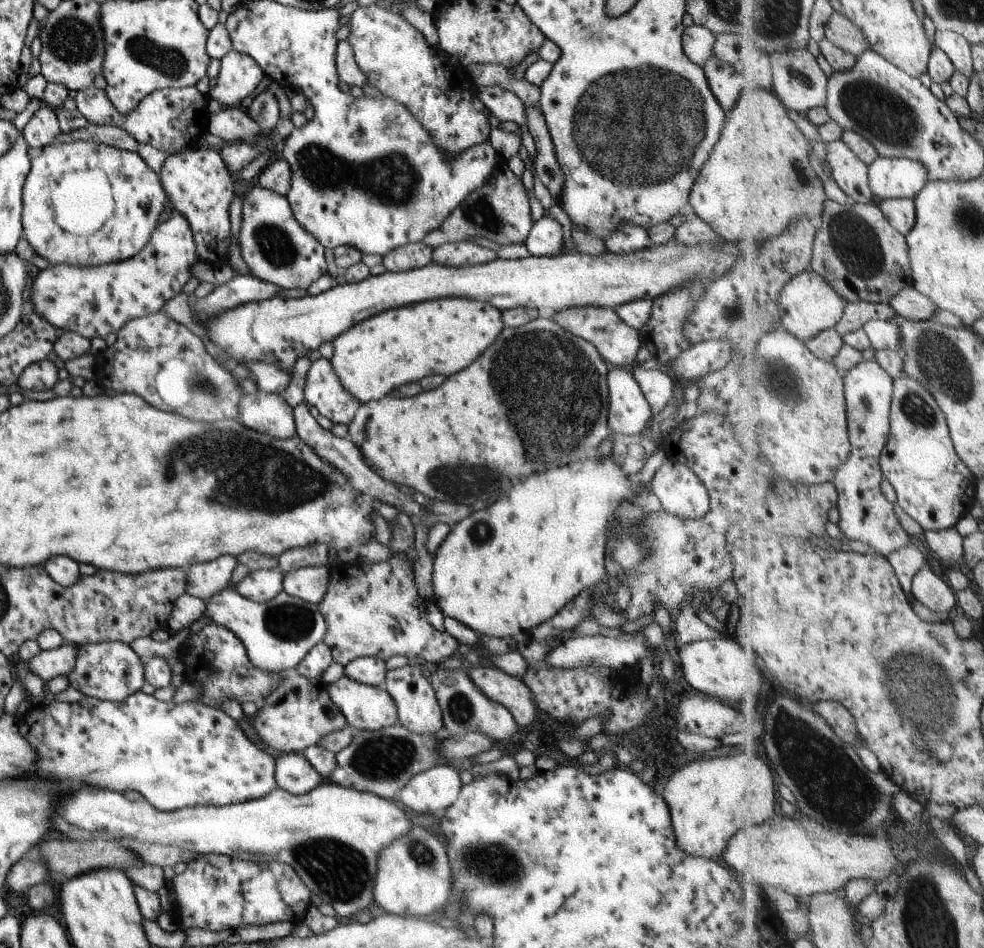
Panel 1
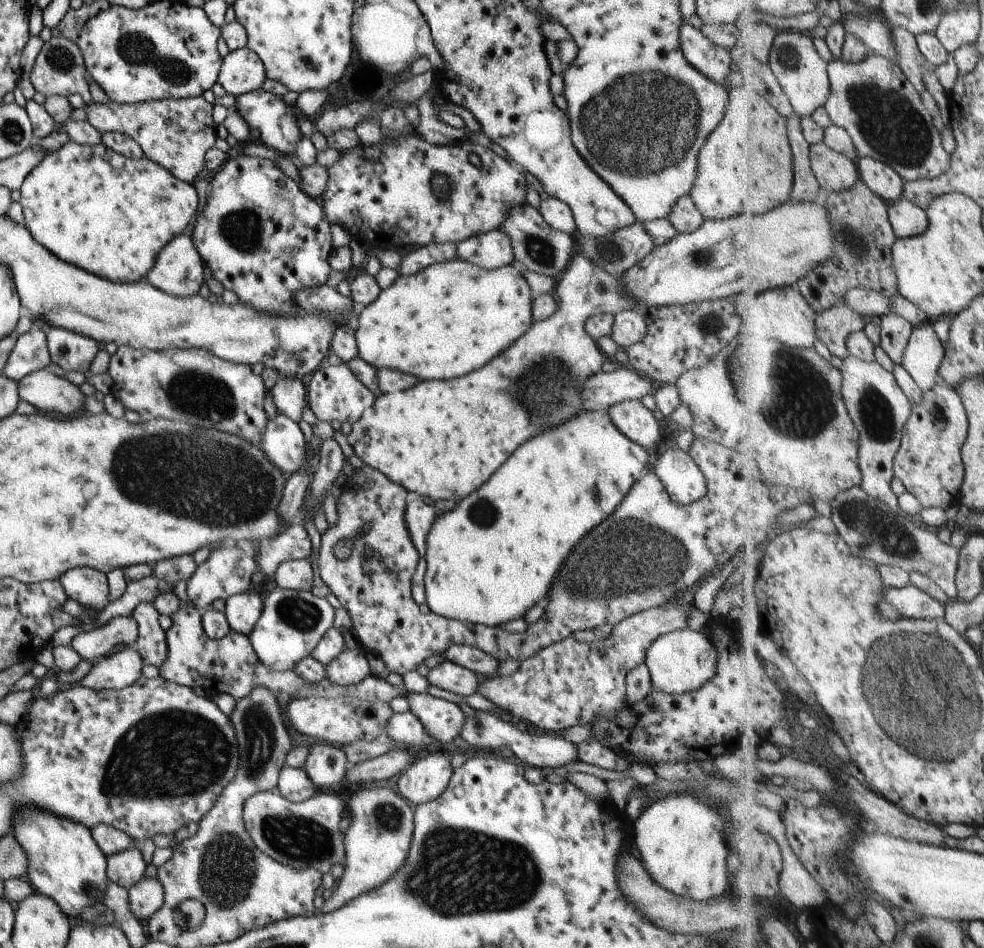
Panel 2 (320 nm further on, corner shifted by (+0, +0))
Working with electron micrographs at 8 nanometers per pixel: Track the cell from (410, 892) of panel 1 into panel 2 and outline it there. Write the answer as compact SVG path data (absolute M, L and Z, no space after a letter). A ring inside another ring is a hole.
M367 784L360 787L350 794L345 803L349 826L342 836L345 857L343 874L332 888L331 895L323 901L318 910L321 913L337 910L347 901L375 889L403 866L408 853L413 828L413 806L385 786Z

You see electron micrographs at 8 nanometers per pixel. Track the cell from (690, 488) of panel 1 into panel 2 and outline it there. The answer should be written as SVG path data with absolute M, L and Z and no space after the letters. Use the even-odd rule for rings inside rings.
M666 449L656 458L651 472L664 486L669 498L680 505L699 500L706 493L706 479L693 459L680 449Z

